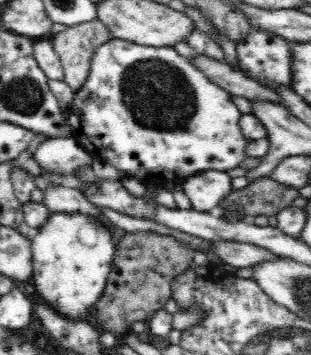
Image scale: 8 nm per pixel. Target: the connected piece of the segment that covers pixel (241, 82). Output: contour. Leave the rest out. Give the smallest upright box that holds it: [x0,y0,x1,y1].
[188,54,285,106]

